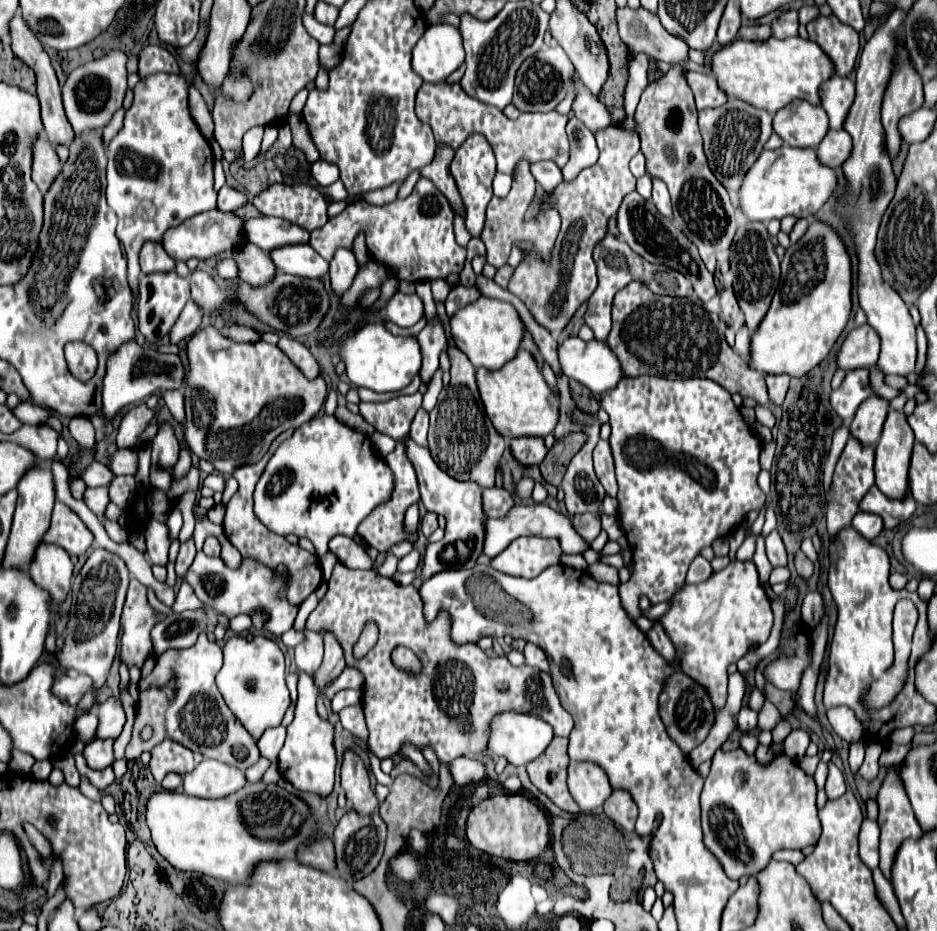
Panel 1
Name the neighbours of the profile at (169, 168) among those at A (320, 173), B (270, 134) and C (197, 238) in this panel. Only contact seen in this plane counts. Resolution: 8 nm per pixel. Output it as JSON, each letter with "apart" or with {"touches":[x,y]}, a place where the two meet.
{"A":"apart","B":"apart","C":{"touches":[184,220]}}

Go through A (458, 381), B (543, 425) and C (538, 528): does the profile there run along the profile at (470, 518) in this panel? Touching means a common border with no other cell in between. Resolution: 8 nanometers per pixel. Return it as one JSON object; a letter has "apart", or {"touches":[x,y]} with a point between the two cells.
{"A":{"touches":[448,473]},"B":"apart","C":{"touches":[484,535]}}

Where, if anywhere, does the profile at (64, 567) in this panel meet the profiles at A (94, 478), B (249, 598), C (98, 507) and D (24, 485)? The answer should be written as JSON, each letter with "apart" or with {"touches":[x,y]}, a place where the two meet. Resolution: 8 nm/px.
{"A":"apart","B":"apart","C":"apart","D":{"touches":[33,553]}}

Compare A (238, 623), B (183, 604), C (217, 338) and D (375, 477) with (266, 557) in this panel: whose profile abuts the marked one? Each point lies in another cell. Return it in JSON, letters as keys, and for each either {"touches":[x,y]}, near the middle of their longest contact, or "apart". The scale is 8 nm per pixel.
{"A":"apart","B":"apart","C":{"touches":[265,453]},"D":{"touches":[257,483]}}

